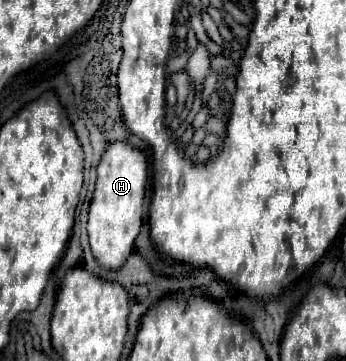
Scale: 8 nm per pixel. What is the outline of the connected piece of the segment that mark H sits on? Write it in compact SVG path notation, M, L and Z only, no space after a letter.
M112 143L96 169L96 189L90 201L88 217L88 237L96 263L106 269L120 269L128 255L134 251L134 239L142 227L142 207L144 207L144 185L146 185L146 155L134 149L130 143Z

